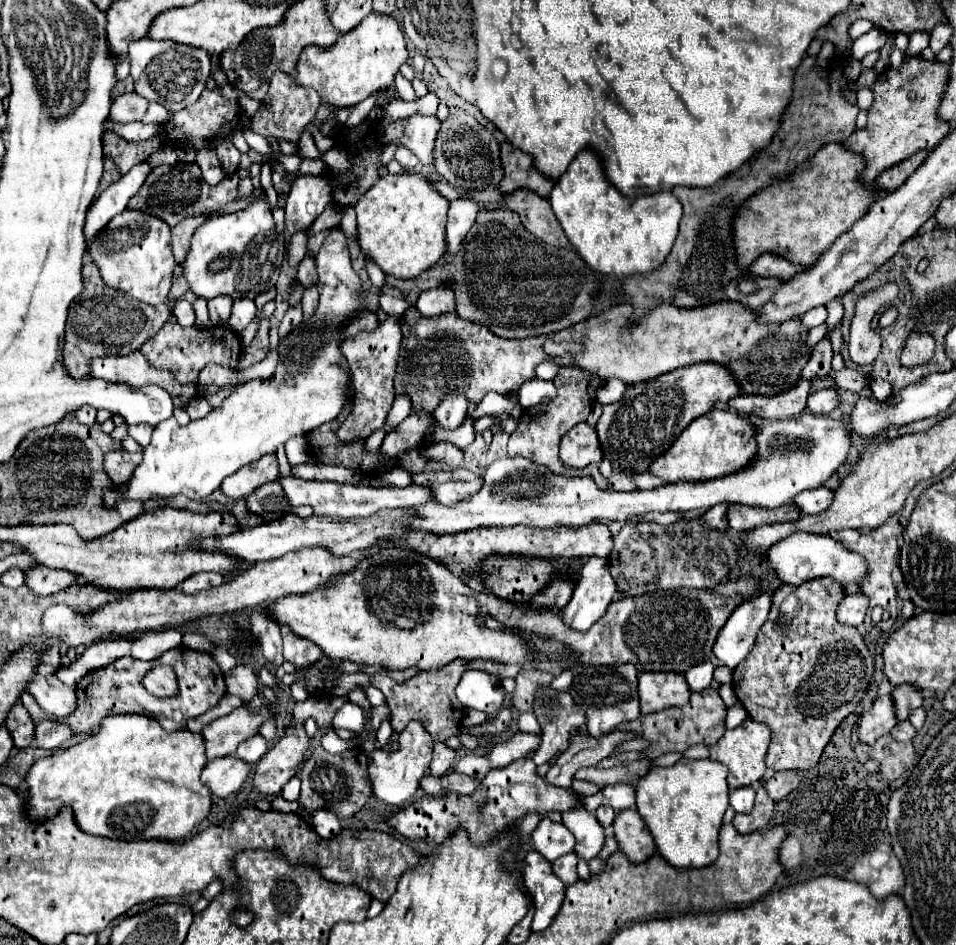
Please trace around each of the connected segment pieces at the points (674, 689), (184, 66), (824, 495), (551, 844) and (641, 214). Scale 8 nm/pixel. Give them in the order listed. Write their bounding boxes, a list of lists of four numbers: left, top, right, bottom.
[[639,672,691,714],[129,38,211,112],[793,486,833,514],[531,816,575,862],[549,148,681,276]]

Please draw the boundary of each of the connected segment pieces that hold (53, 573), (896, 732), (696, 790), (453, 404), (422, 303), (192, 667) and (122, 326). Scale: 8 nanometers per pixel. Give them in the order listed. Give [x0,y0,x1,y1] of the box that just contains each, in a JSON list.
[[25,568,77,596],[891,720,916,742],[637,758,729,868],[433,394,467,430],[417,286,455,316],[61,646,225,734],[63,254,171,380]]

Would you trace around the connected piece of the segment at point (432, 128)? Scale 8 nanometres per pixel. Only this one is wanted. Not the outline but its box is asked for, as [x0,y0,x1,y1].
[377,114,439,164]

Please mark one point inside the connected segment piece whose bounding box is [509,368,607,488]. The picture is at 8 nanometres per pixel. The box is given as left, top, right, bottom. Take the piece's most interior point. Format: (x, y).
(538, 436)

